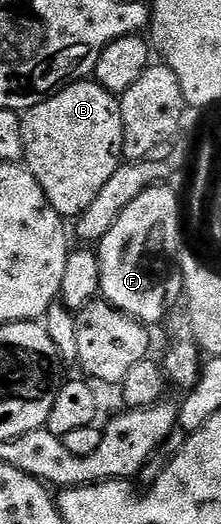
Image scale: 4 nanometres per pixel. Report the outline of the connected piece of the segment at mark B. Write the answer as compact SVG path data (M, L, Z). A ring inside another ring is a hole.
M78 81L70 83L54 91L48 99L35 105L30 111L24 112L21 121L21 136L25 153L24 166L39 181L47 201L61 218L66 221L76 220L99 197L99 189L111 181L111 173L115 173L123 166L125 154L125 134L123 133L123 113L118 96L112 95L95 81Z

